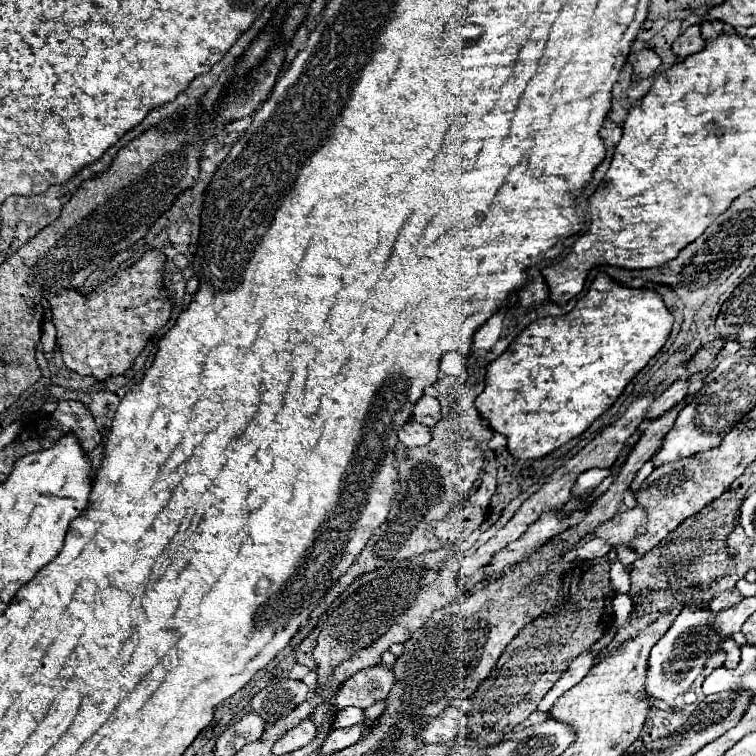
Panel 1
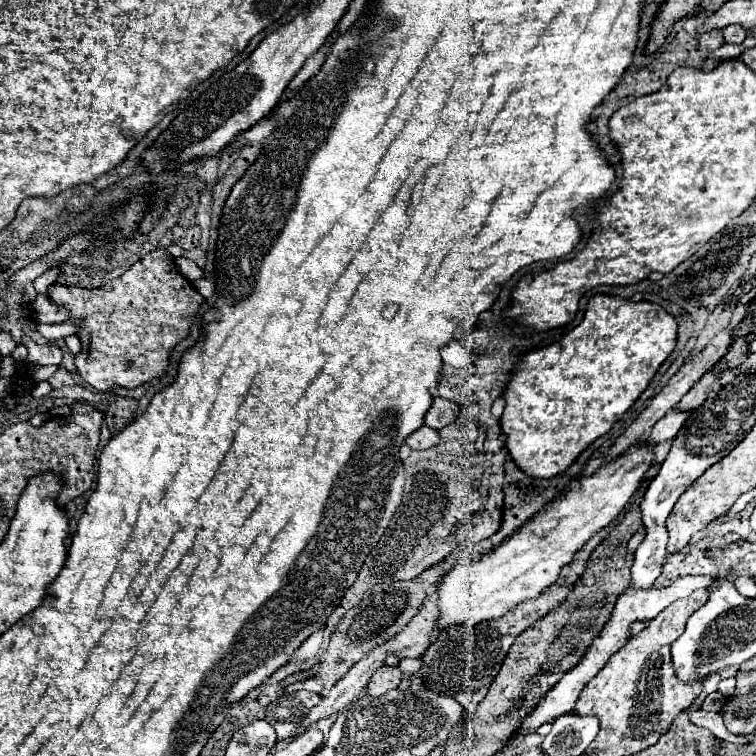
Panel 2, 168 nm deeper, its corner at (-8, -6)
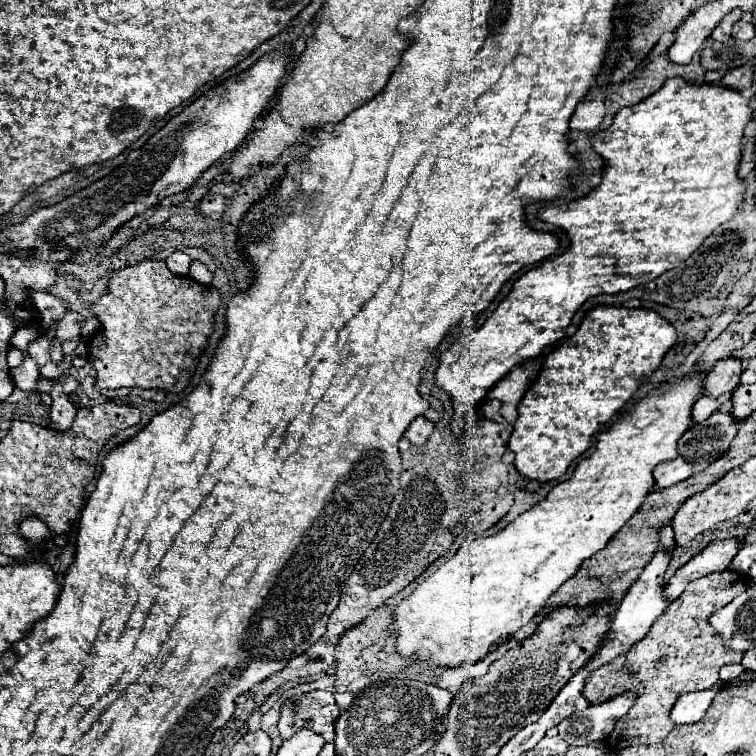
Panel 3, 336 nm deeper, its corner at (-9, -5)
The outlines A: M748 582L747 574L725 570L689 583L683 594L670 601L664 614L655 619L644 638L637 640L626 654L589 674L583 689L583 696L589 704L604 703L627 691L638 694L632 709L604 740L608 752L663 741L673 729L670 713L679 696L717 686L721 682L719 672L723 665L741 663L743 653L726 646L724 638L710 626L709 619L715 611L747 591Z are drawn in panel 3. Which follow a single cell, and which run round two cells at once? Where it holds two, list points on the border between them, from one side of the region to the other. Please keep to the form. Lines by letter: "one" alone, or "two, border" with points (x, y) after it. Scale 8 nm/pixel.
A: one

